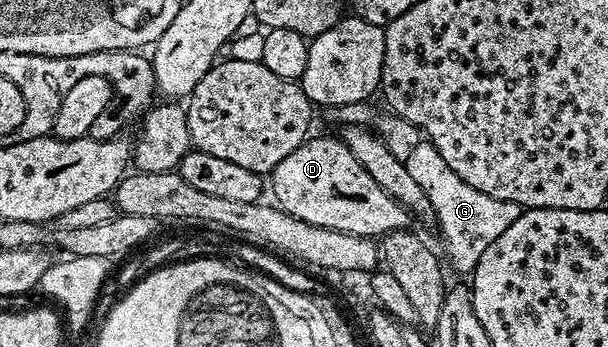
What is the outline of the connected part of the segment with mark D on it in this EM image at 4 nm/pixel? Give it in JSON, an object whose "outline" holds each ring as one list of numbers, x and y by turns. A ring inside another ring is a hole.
{"outline":[[319,136,304,140,301,146,297,146,297,150,293,150,293,154,289,154,289,158,281,158,281,162,277,162,277,166,269,173,269,192,275,195,274,203,282,208,284,212,289,213,293,218,297,218,301,222,309,222,313,226,321,226,322,228,332,228,333,230,341,230,345,234,357,234,358,236,370,236,372,238,382,238,387,233,406,229,408,227,407,219,409,213,407,209,402,208,393,198,389,198,389,194,385,194,385,190,381,190,381,186,377,186,377,182,373,182,373,178,369,174,369,170,365,170,365,166,361,166,361,162,357,162,357,158,353,158,353,154,345,145,342,139,331,136]]}

